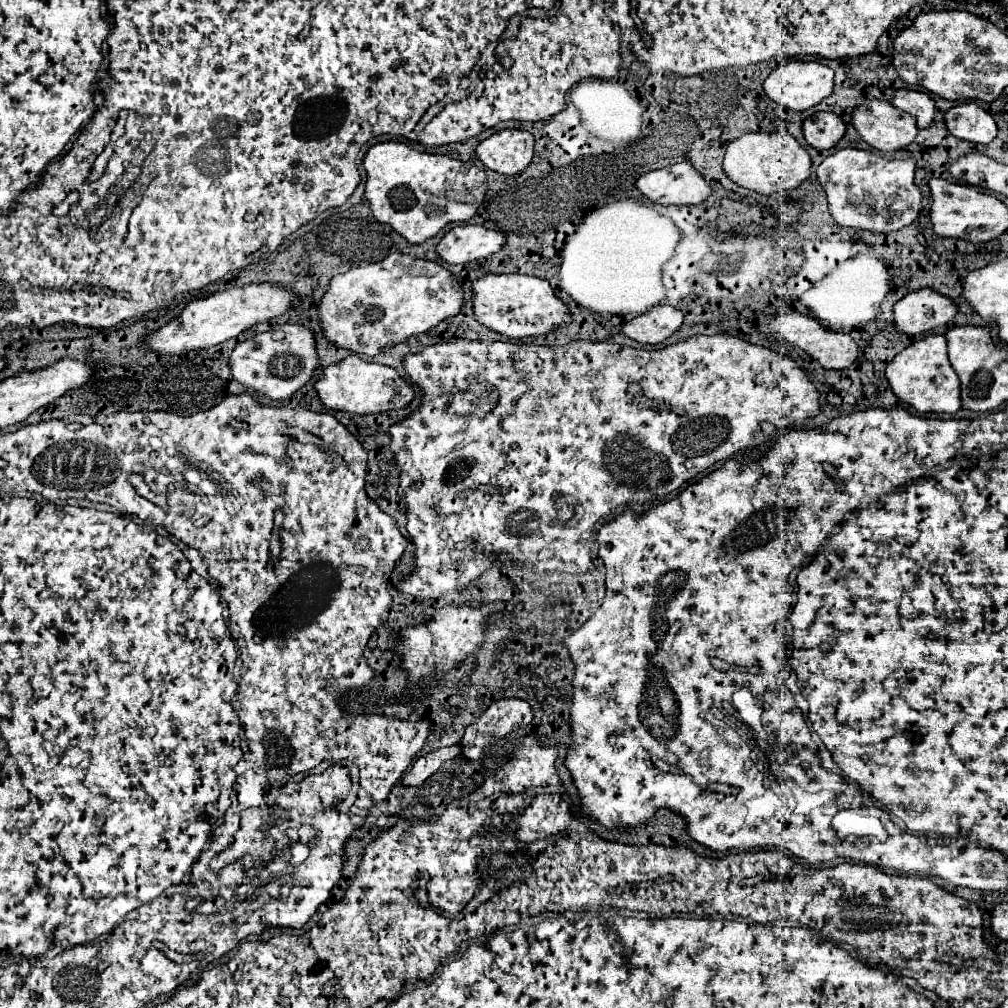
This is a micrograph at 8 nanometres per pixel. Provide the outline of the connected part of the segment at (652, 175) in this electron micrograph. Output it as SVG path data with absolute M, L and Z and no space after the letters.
M676 163L638 177L636 189L660 205L698 205L712 193L690 163Z

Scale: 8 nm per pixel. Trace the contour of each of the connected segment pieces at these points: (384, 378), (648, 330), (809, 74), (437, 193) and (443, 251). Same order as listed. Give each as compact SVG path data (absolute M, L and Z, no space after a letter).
M348 355L340 363L328 365L316 381L316 393L326 409L346 411L350 415L374 415L390 409L402 409L414 399L412 387L392 367L368 363L358 355Z
M656 305L648 313L628 321L622 333L642 345L658 345L682 325L682 313L672 305Z
M792 61L772 71L772 75L764 81L764 91L772 101L784 105L786 109L804 111L810 109L812 105L818 105L822 99L826 99L832 93L832 79L834 79L834 71L822 63Z
M386 141L368 149L362 161L366 169L366 199L374 217L388 223L410 243L422 243L438 235L450 223L468 221L486 193L486 173L446 155L420 153L406 143Z
M456 225L440 239L440 243L436 245L436 253L446 263L466 263L490 257L492 253L500 251L502 245L504 245L504 235L500 231L490 231L482 225Z

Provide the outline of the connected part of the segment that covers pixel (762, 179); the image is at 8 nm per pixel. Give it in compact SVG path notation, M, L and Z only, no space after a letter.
M788 131L746 133L728 143L724 155L724 173L740 187L762 195L800 187L800 183L810 177L810 165L812 161L808 151Z

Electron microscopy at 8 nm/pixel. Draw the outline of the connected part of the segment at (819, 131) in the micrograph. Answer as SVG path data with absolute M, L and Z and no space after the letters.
M814 113L812 117L808 117L802 125L804 129L804 139L808 145L812 145L814 149L832 149L844 135L846 125L844 121L834 115L834 113Z

